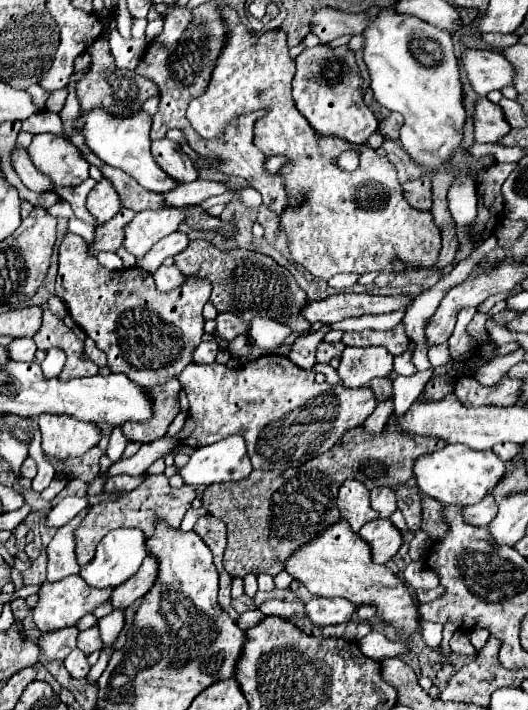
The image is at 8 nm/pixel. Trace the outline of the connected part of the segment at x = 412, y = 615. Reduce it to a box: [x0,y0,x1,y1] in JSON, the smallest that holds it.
[284,519,418,635]

